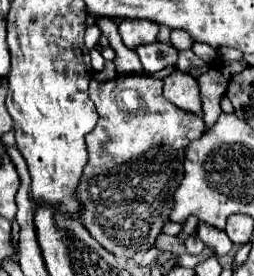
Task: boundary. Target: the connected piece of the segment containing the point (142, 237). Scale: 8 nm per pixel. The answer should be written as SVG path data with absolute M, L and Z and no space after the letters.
M120 75L120 77L116 77L116 79L104 81L104 83L92 79L92 81L90 81L90 99L92 99L94 105L96 105L96 111L98 111L100 119L98 119L96 127L86 135L86 147L88 147L90 159L88 159L88 165L84 167L82 183L78 185L78 187L80 187L80 193L82 193L82 203L84 203L84 209L82 209L82 223L84 223L84 227L88 229L88 233L90 233L102 247L106 247L108 251L116 253L118 257L132 257L136 251L152 249L156 237L162 233L162 225L168 221L166 215L170 213L170 193L174 193L174 187L178 187L178 179L182 179L182 171L184 171L184 169L182 169L182 163L184 163L184 149L188 147L190 141L198 139L198 135L204 133L206 123L204 123L204 117L202 117L202 115L184 111L184 109L176 107L174 103L170 103L168 99L164 99L160 79L156 79L156 77Z

